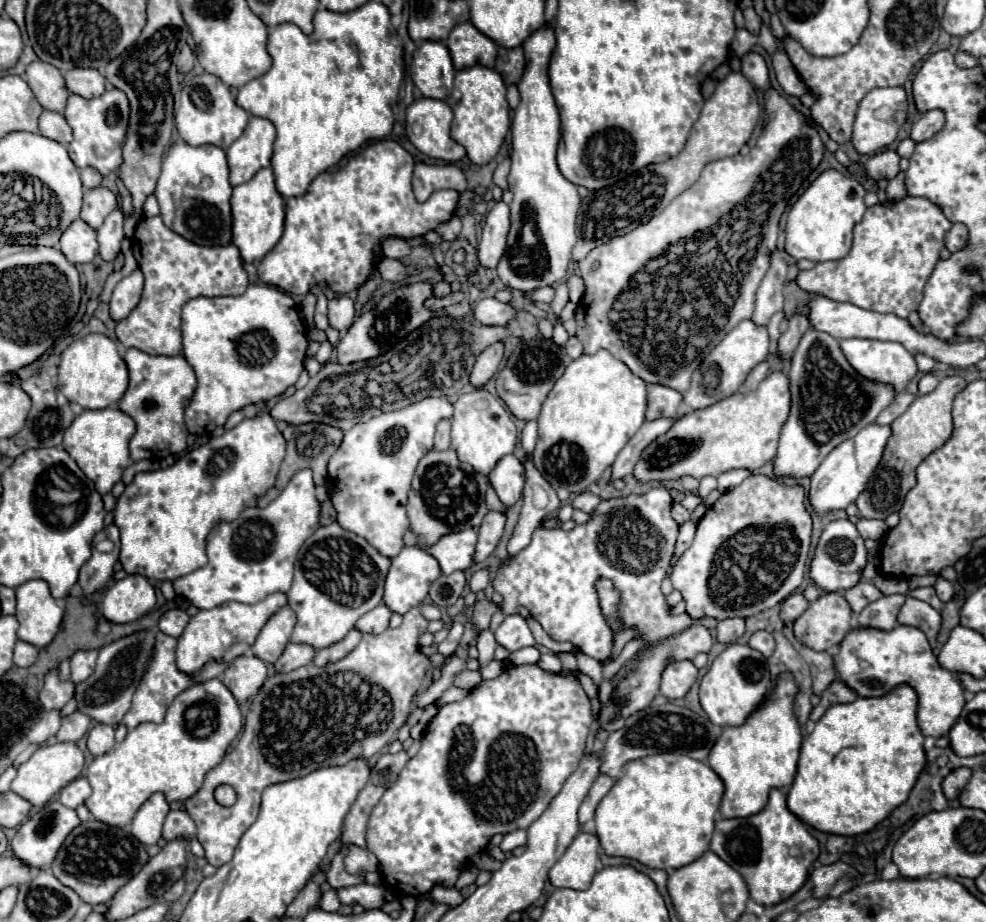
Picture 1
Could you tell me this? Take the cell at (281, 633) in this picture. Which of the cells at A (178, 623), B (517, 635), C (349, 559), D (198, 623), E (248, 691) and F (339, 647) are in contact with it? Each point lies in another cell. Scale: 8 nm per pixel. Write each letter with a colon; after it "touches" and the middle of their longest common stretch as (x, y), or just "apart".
A: apart
B: apart
C: touches (295, 620)
D: touches (264, 624)
E: touches (258, 657)
F: apart

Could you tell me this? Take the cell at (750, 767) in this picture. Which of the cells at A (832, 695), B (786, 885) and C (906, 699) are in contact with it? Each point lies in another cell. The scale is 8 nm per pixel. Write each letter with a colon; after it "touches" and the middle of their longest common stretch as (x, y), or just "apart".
A: apart
B: touches (754, 813)
C: touches (797, 761)

